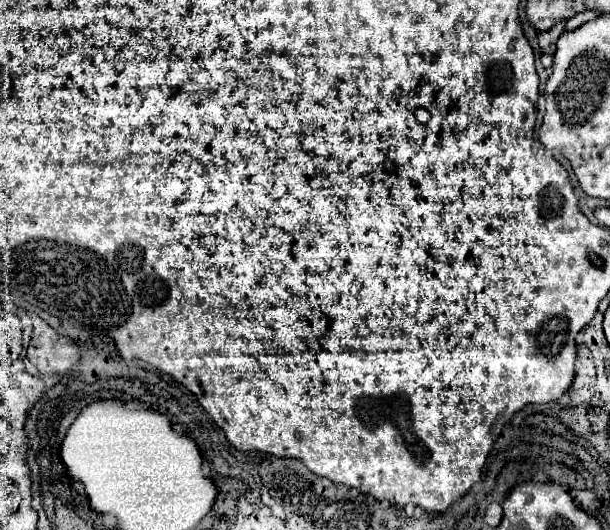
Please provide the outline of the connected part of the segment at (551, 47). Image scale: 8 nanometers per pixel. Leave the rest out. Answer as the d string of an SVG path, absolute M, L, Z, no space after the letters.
M558 25L560 27L560 31L544 31L544 33L538 33L538 39L540 39L540 49L544 51L544 53L554 53L556 51L556 41L558 41L558 37L560 37L560 33L562 33L562 25Z

